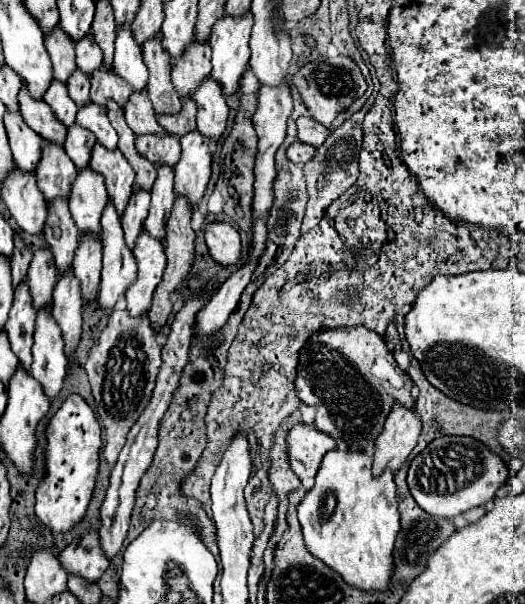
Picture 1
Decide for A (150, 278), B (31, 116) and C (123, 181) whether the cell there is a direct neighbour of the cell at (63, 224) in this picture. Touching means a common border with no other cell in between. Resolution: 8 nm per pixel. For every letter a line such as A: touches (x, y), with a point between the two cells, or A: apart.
A: apart
B: apart
C: apart

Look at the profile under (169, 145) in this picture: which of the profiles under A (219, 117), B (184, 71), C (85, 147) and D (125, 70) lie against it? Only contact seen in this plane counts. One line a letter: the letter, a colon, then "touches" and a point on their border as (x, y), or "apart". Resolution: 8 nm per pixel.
A: apart
B: apart
C: apart
D: apart

